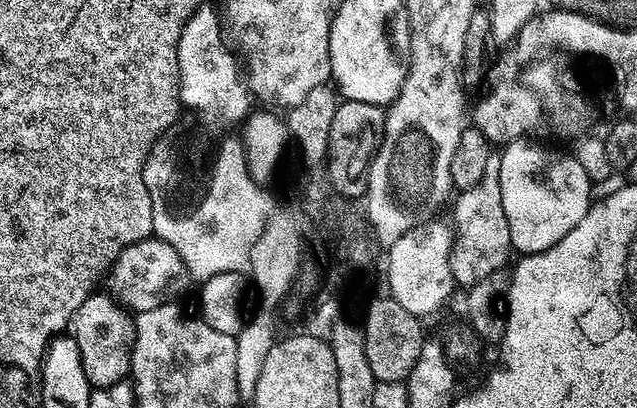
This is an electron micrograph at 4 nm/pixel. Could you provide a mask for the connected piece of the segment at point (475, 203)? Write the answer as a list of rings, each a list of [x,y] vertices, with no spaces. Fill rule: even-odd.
[[[490,153],[487,172],[475,188],[467,188],[456,195],[451,221],[452,242],[450,244],[450,270],[458,287],[468,288],[489,276],[496,269],[503,269],[513,250],[511,228],[507,228],[507,212],[503,212],[503,196],[499,192],[500,153]]]

